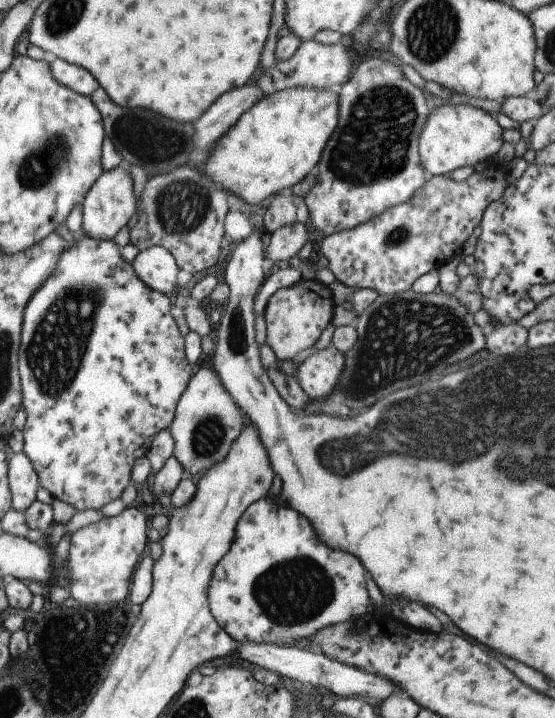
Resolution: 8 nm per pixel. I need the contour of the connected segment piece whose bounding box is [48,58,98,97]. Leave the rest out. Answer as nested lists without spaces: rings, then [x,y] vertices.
[[[57,58],[48,65],[53,78],[77,94],[89,97],[98,87],[95,77],[87,69]]]

